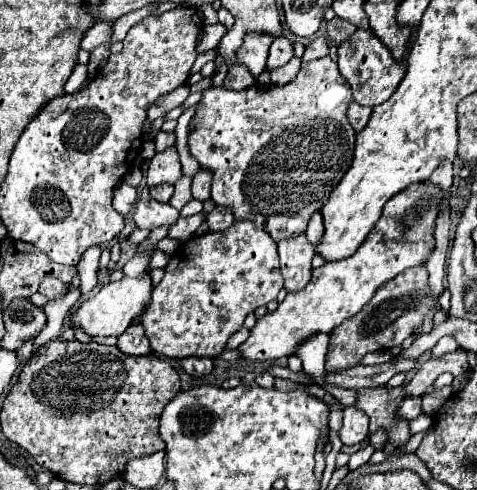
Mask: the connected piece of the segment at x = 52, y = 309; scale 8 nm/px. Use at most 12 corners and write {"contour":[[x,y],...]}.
{"contour":[[68,289],[62,301],[46,303],[48,327],[34,339],[34,353],[60,335],[64,317],[78,299]]}

